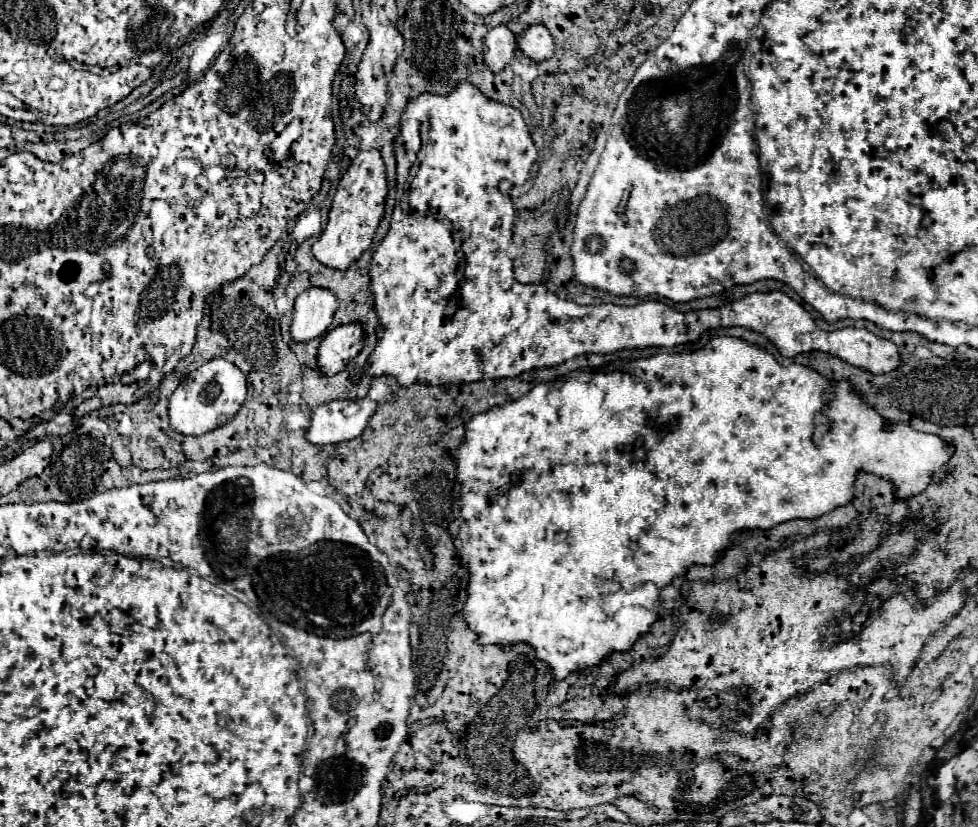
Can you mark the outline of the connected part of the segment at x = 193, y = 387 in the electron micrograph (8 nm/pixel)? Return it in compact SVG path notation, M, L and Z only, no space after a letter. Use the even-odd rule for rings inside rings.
M214 358L188 374L170 396L170 426L186 436L202 436L230 422L246 400L246 378L238 366L228 360Z

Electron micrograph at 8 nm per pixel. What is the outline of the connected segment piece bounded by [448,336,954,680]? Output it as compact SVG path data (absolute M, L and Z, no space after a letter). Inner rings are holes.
M718 336L696 352L656 354L650 358L642 358L634 364L636 366L632 366L632 372L602 372L594 374L590 382L566 378L560 386L560 392L554 384L536 384L520 400L496 406L484 414L474 416L466 424L466 440L458 448L456 466L458 480L462 482L462 510L460 518L454 520L448 530L456 544L456 556L464 560L470 568L470 598L466 600L462 612L464 620L468 622L470 630L478 634L480 644L526 642L534 646L536 656L548 662L556 680L566 678L568 672L586 670L600 664L610 652L630 650L638 636L646 634L650 626L658 620L658 610L654 606L660 588L668 586L676 576L684 574L690 564L714 564L720 558L720 552L730 546L732 532L744 528L768 530L774 528L778 522L786 522L792 518L812 520L830 512L836 506L844 506L854 498L854 480L861 471L872 472L894 482L896 496L910 498L924 492L932 474L942 468L954 452L952 446L948 446L938 436L918 432L908 422L898 422L882 428L882 416L874 408L868 408L860 400L860 396L850 390L848 382L826 380L816 370L800 364L784 368L774 360L770 352L752 346L740 338ZM818 412L826 414L832 420L830 430L826 432L820 445L812 442L814 416Z

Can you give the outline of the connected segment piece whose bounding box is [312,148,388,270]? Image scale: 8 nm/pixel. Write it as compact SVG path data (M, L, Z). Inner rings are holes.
M374 148L360 150L358 156L352 160L348 172L338 184L338 190L328 214L330 216L328 226L312 246L314 256L328 268L346 270L348 266L352 266L372 246L372 238L384 216L386 194L388 194L388 180L384 174L384 162L380 152Z

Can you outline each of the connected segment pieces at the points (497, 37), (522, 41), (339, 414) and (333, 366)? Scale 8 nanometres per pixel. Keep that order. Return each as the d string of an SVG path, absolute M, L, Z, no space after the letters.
M496 26L488 30L484 40L484 64L492 72L502 72L516 50L516 36L506 26Z
M542 24L530 26L518 38L518 46L520 46L522 54L534 62L544 62L544 60L552 58L552 54L554 54L554 40L552 40L548 28Z
M332 400L314 410L306 438L314 444L338 444L358 438L376 412L378 402L362 400Z
M344 324L330 330L318 348L318 366L324 376L338 374L364 348L364 326Z

